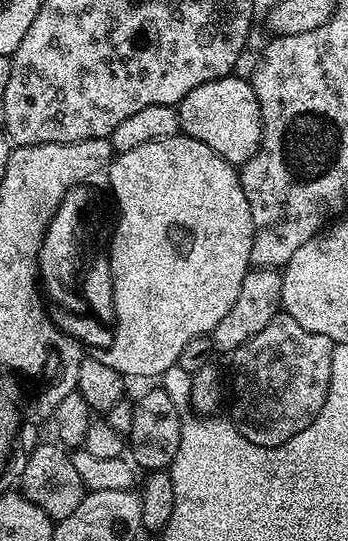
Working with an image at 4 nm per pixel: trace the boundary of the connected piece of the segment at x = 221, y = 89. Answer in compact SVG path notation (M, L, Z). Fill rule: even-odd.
M233 73L221 79L206 81L206 85L190 89L190 93L186 93L186 97L182 97L176 107L181 132L194 141L202 141L202 145L210 145L214 153L233 165L250 161L250 157L254 157L259 149L262 137L260 102L251 82L247 78L239 79L238 76Z

